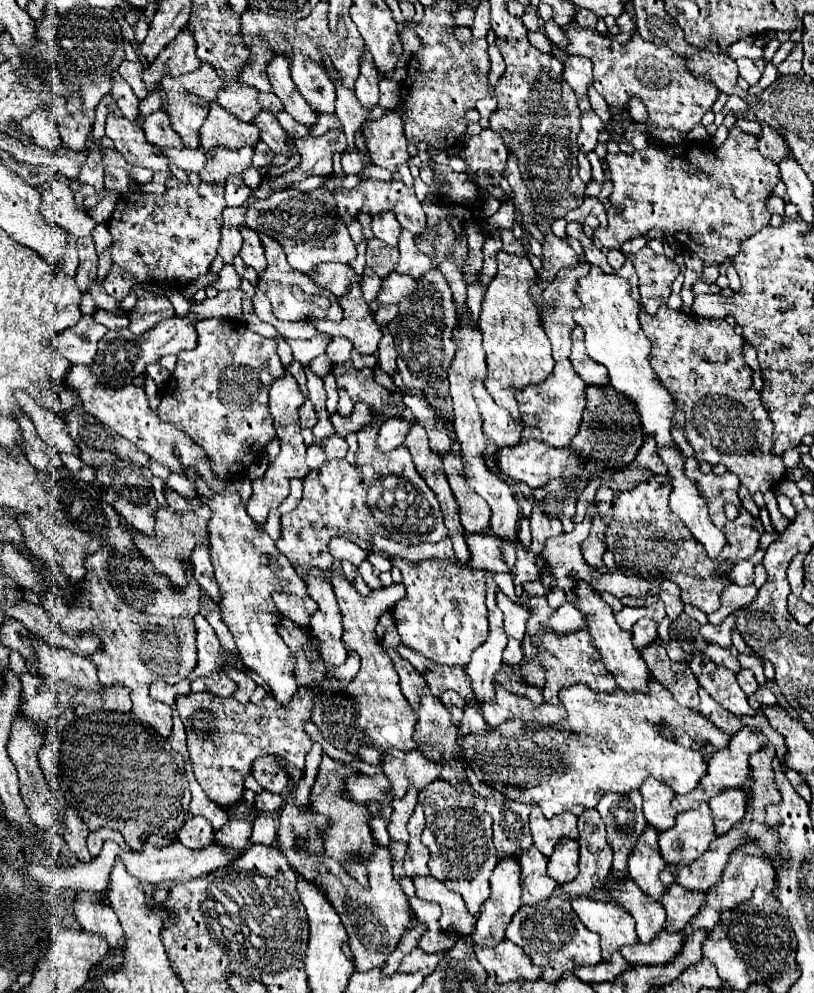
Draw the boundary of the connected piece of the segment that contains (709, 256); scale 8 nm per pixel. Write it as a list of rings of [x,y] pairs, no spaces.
[[[737,127],[731,129],[721,147],[715,147],[713,143],[683,141],[679,145],[649,145],[647,149],[625,155],[617,149],[615,141],[609,141],[605,159],[613,177],[613,193],[609,195],[611,207],[607,209],[609,225],[595,229],[595,241],[607,249],[619,249],[625,241],[645,235],[653,227],[661,227],[667,231],[665,237],[673,237],[687,251],[697,253],[707,267],[735,257],[739,245],[747,237],[769,225],[771,215],[767,213],[765,199],[781,181],[779,167],[759,153],[757,137],[743,133]]]

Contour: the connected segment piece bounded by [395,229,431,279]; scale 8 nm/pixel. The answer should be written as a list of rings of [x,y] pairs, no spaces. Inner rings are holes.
[[[403,229],[399,237],[399,263],[395,271],[401,275],[411,275],[413,279],[419,279],[419,275],[423,275],[423,271],[427,273],[429,269],[431,269],[431,259],[417,251],[415,237],[407,233],[407,229]]]

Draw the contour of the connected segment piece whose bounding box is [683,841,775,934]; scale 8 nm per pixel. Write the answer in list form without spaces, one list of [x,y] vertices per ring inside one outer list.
[[[751,841],[751,843],[745,843],[745,845],[737,847],[731,853],[729,863],[727,863],[727,867],[723,871],[721,881],[717,885],[713,885],[711,891],[707,891],[705,905],[702,906],[700,912],[686,925],[683,932],[689,934],[695,929],[707,929],[707,931],[711,931],[717,925],[717,921],[719,921],[719,911],[721,909],[733,909],[733,907],[741,905],[743,901],[749,901],[755,887],[763,887],[765,891],[771,893],[775,889],[775,869],[769,863],[769,859],[763,853],[763,849],[759,849],[759,845]]]

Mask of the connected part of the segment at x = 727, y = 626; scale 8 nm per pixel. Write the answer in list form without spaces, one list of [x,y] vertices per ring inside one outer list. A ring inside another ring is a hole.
[[[729,615],[721,625],[711,625],[711,623],[707,623],[707,625],[703,625],[701,627],[701,635],[705,637],[705,641],[709,641],[709,643],[715,643],[715,645],[719,645],[719,647],[723,647],[723,649],[729,649],[731,647],[731,629],[735,627],[735,615]]]

